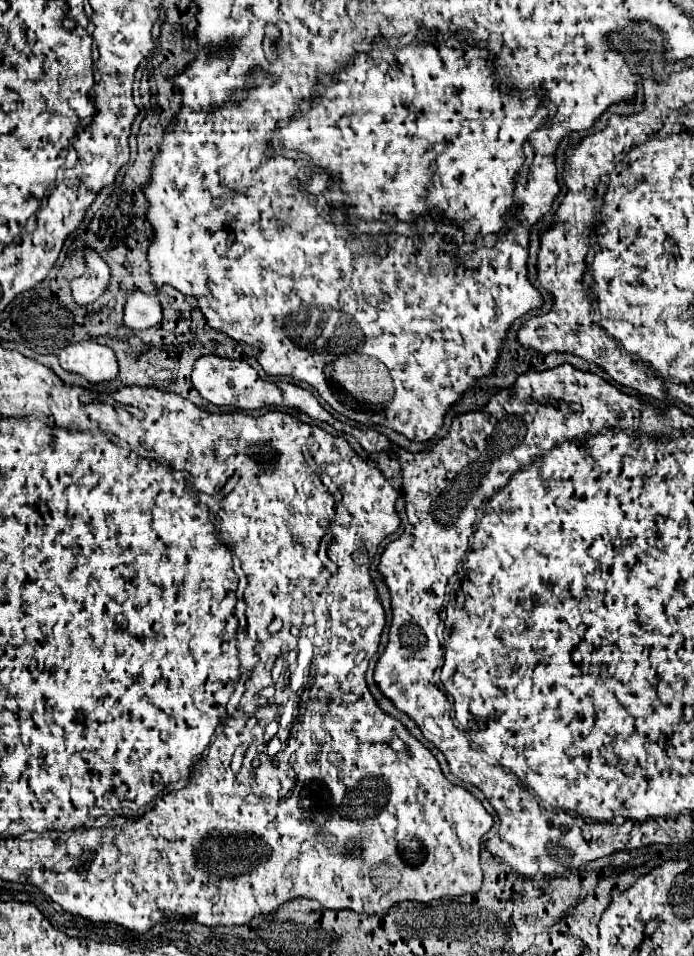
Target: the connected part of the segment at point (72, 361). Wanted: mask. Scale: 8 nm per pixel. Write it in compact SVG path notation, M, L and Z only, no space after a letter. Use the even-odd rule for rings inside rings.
M80 341L68 345L60 351L58 357L60 365L66 371L74 371L92 383L104 383L118 375L118 363L114 351L94 341Z

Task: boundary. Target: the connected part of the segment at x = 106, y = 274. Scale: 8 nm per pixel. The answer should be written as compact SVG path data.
M85 247L86 271L82 277L72 281L72 295L78 305L94 303L110 283L110 269L106 261L93 249Z

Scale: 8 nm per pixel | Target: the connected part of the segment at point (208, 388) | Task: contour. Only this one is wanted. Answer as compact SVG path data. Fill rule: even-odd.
M210 355L200 357L194 363L192 383L198 389L198 393L214 405L234 405L234 407L248 409L248 411L260 409L264 405L288 405L290 407L290 397L286 397L278 385L258 379L256 369L252 369L246 361L238 361L238 359L224 359L224 357L210 357Z

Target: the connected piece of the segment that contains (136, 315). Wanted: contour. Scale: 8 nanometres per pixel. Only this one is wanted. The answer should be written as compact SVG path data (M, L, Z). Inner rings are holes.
M134 291L124 303L124 325L130 329L148 329L162 321L162 309L156 297Z

